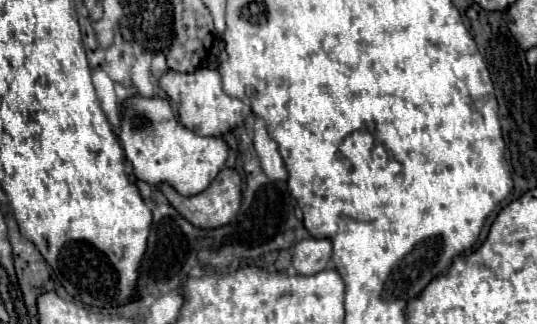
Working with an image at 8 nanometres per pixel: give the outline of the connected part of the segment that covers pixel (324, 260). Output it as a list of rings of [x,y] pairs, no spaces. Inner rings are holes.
[[[306,238],[294,246],[292,266],[298,274],[316,274],[330,266],[332,242],[330,238]]]

